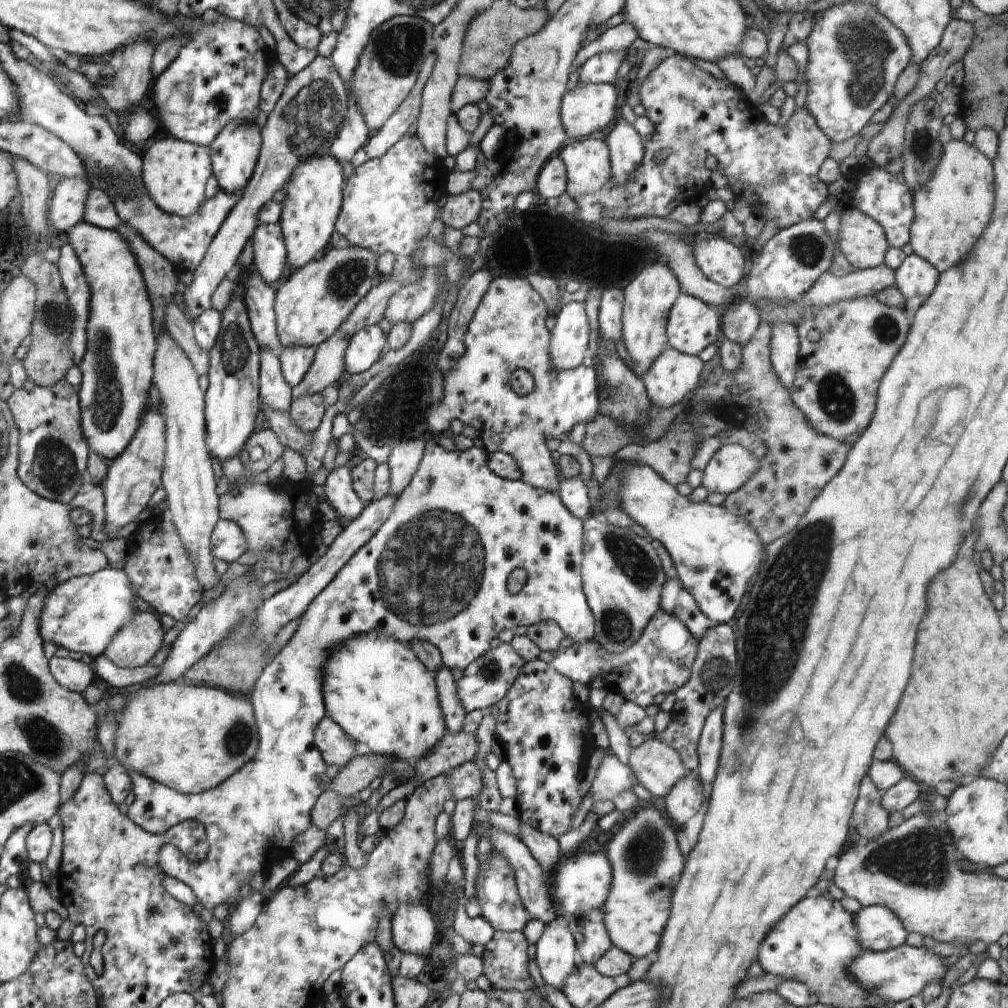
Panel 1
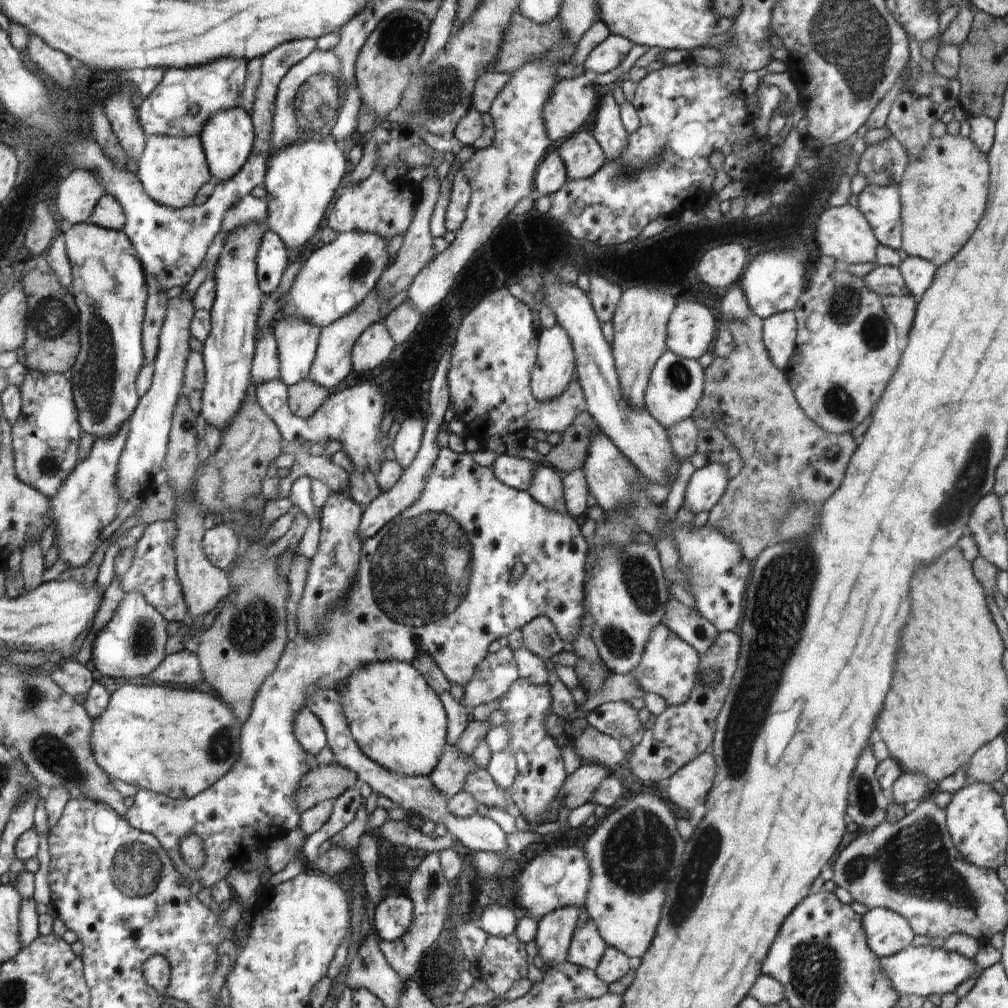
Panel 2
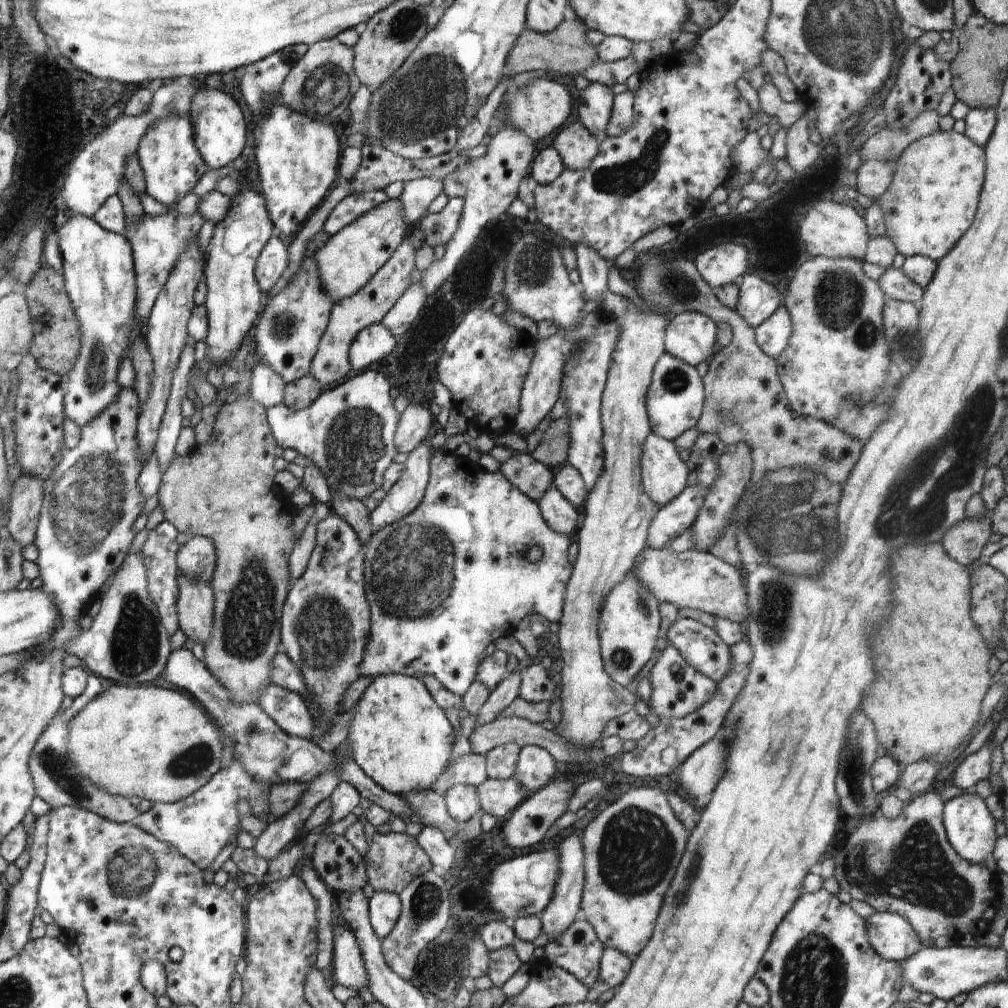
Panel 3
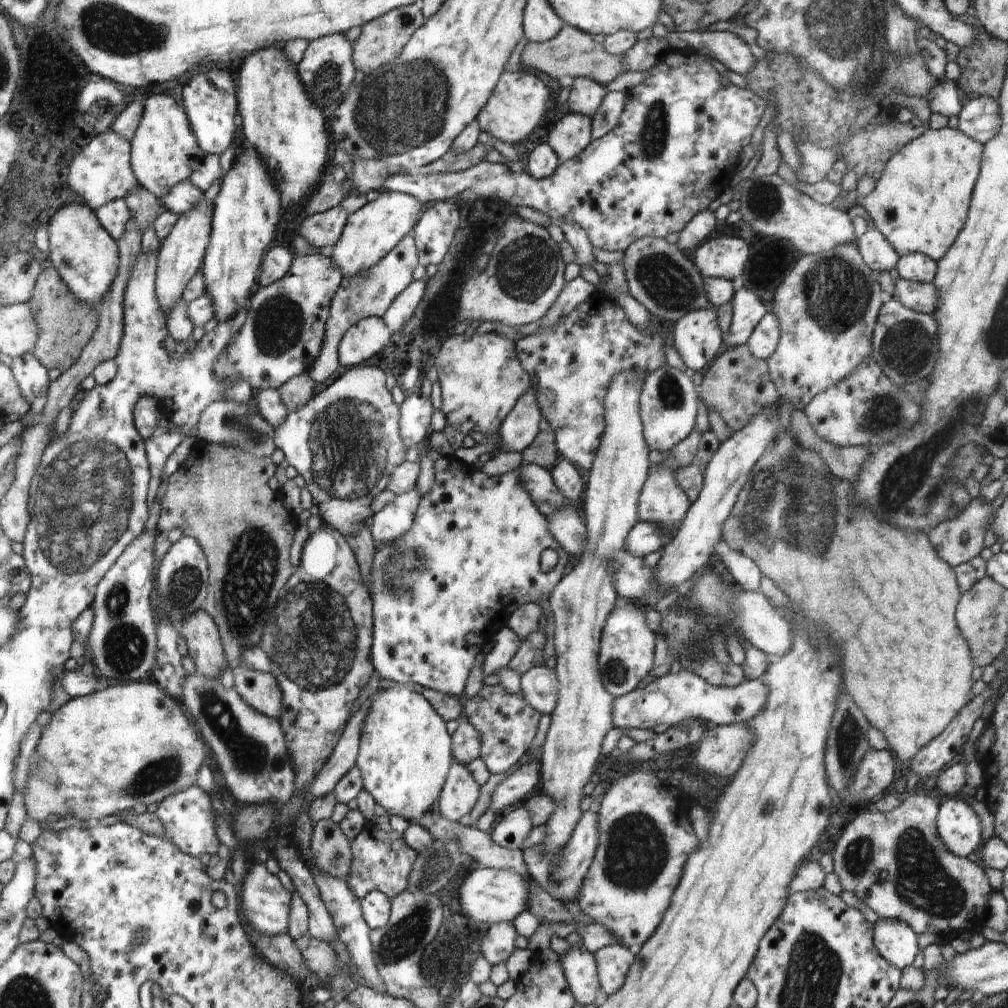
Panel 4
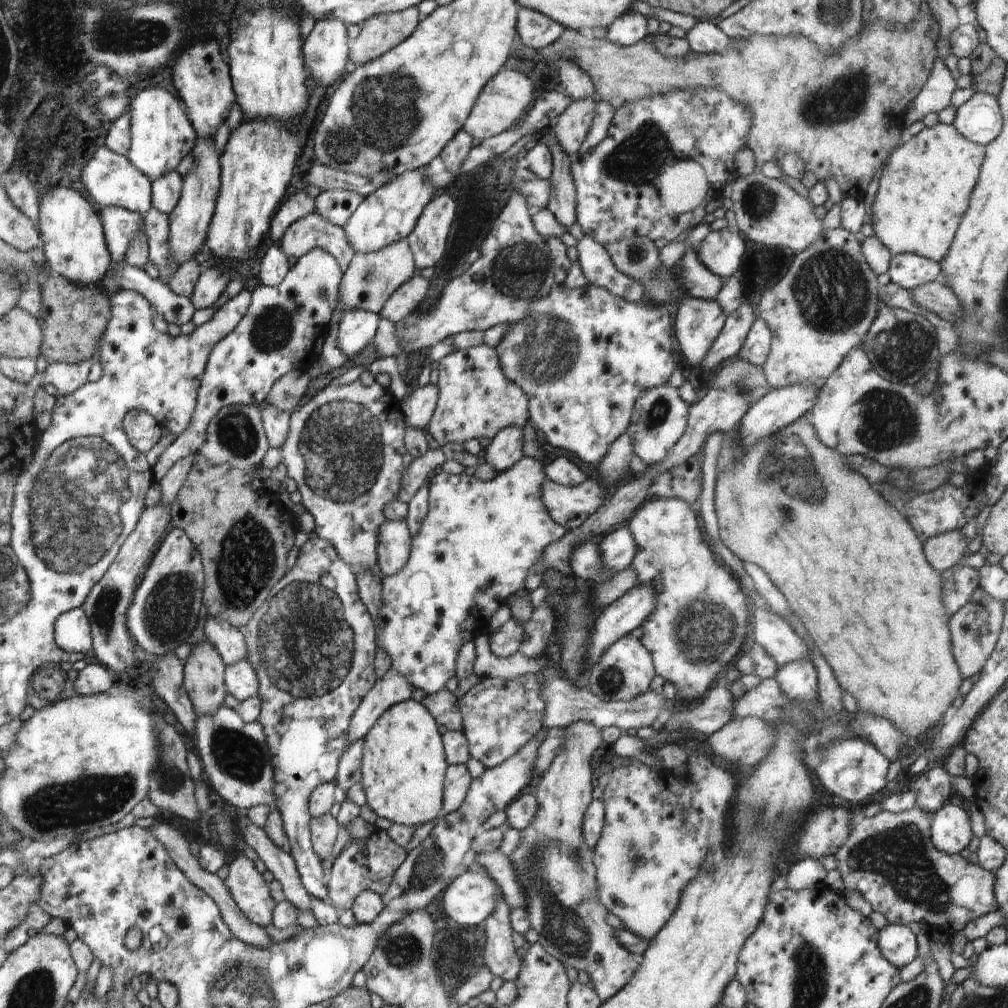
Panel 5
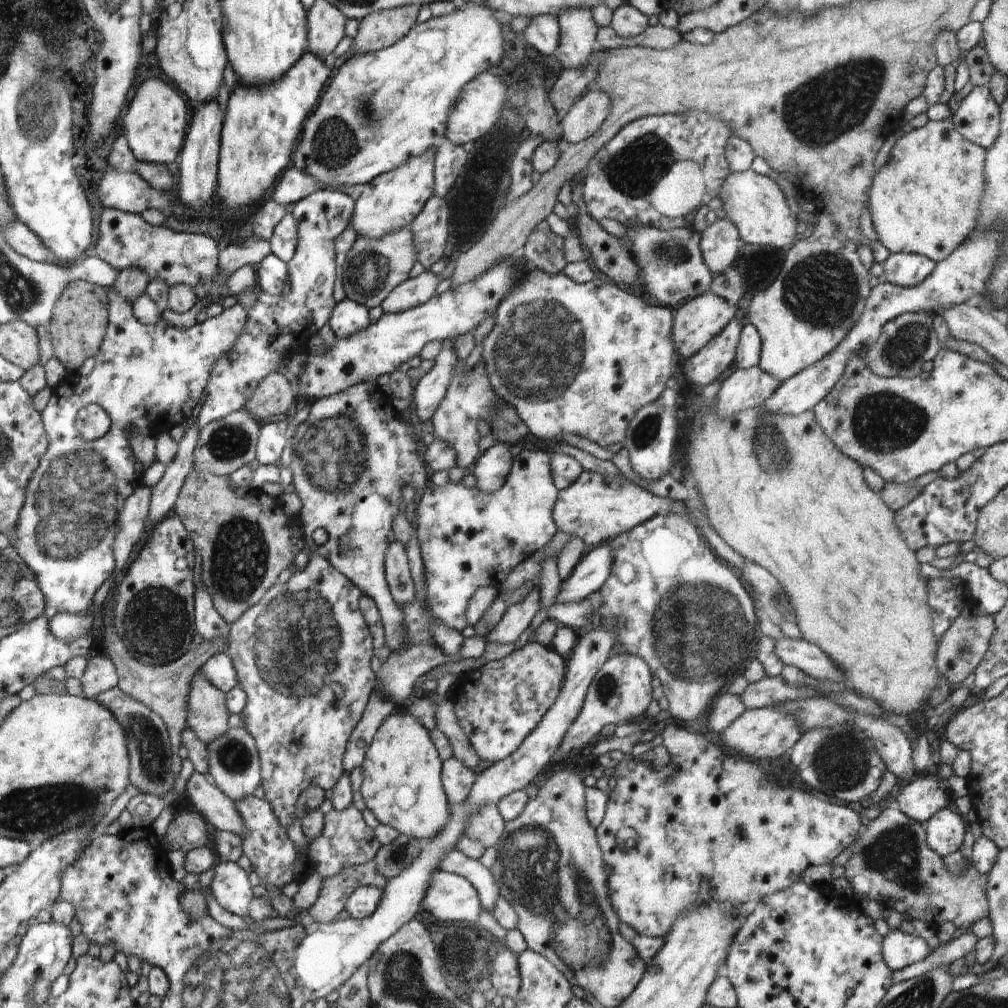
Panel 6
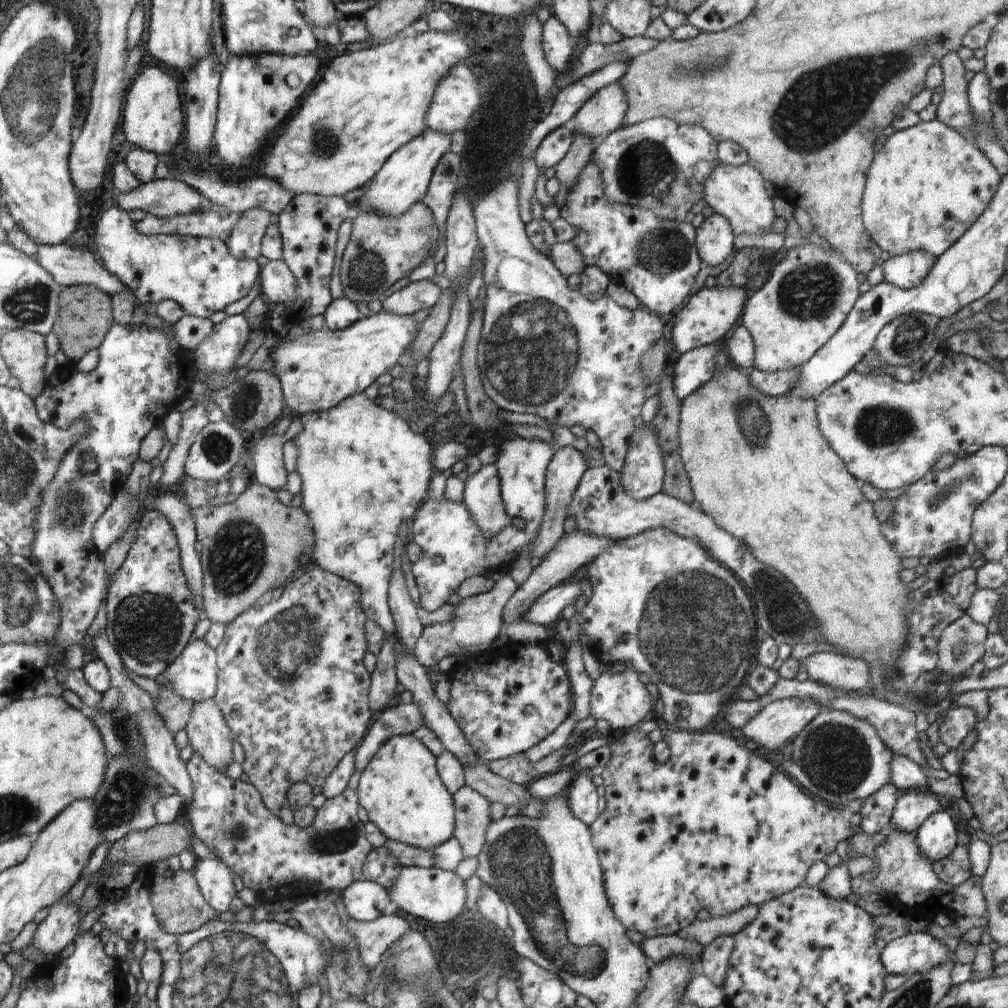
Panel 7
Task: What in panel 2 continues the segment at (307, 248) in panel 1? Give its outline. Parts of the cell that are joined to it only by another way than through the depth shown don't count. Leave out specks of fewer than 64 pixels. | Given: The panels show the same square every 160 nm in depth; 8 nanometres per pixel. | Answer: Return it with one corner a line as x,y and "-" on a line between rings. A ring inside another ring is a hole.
333,136
318,140
294,141
276,149
267,160
267,174
262,186
266,189
268,228
275,232
287,248
302,248
320,226
328,204
334,198
346,174
346,156
336,146

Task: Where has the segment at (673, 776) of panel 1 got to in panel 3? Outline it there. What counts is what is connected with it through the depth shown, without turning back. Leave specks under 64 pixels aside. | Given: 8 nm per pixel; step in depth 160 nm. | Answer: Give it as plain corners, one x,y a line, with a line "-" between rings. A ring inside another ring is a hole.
498,716
492,722
473,727
469,738
471,752
477,755
488,754
488,751
492,750
495,746
509,742
517,742
520,746
538,745
544,750
547,750
556,762
578,762
578,764
580,764
580,762
584,764
595,762
602,764
603,759
606,758
603,752
597,748
596,744
586,749
572,745
568,741
565,741
558,733
554,732
550,725
532,723
522,717

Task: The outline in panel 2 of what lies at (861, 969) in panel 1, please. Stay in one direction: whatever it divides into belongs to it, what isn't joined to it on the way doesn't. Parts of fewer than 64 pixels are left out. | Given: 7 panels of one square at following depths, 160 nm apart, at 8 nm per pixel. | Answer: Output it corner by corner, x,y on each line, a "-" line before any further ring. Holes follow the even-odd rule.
931,945
912,946
904,948
896,955
879,957
881,971
894,984
895,991
901,995
918,995
926,998
929,994
948,994
954,992
964,980
977,978
982,969
978,968
974,958
962,956

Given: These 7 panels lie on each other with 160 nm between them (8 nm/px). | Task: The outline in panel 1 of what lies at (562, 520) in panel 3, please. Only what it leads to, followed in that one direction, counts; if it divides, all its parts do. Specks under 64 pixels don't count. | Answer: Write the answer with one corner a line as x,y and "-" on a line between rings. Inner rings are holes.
526,277
493,278
475,310
466,336
465,353
444,377
443,397
432,405
427,437
450,434
450,422
458,418
480,432
488,453
504,451
512,456
521,468
522,481
557,494
560,480
546,448
546,438
557,438
579,422
595,418
599,411
598,380
594,367
584,364
559,373
551,368
551,332
544,326
549,316
544,303
-
518,368
528,370
535,382
533,391
525,396
518,396
510,387
510,375
-
502,440
506,440
504,446
500,444

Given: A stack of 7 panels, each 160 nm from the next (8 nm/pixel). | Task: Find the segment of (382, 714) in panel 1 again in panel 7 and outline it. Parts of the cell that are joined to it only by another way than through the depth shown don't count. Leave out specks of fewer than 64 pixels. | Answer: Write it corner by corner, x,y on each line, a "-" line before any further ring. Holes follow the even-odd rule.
412,735
389,738
362,770
356,789
359,804
366,809
368,818
387,839
407,844
425,851
432,851
450,840
454,830
454,807
451,791
439,776
438,758

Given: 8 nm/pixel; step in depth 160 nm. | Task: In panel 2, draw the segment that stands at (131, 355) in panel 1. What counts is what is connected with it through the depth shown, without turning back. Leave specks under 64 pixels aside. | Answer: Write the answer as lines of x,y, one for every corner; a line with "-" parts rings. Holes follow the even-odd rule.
86,222
72,225
63,235
66,237
71,273
76,276
76,280
72,279
71,293
80,309
80,340
83,343
79,360
72,367
69,379
74,386
79,423
83,425
84,432
94,438
112,436
134,414
141,397
138,396
135,382
138,370
147,362
143,352
143,320
146,318
148,299
146,274
135,245
123,230
105,229

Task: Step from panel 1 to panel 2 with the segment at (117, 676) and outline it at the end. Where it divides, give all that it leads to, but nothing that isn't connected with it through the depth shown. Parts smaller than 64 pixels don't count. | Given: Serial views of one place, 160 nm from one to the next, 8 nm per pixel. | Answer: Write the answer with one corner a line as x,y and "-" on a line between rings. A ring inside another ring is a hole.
188,647
173,654
169,654
150,675
146,677
164,682
164,684
200,684
204,682
203,672
198,655

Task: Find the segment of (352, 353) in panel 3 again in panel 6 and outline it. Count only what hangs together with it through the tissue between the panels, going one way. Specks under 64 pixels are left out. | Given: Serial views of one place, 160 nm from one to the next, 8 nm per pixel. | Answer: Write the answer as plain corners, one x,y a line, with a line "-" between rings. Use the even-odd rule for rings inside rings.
346,297
332,309
328,326
338,338
346,338
363,331
370,324
368,309

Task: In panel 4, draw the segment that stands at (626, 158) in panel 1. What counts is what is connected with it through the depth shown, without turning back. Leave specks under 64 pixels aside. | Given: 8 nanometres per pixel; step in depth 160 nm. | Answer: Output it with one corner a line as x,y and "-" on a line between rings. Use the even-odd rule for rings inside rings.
574,77
567,82
570,89
567,99
570,112
585,114
592,118
607,93
605,86
586,77

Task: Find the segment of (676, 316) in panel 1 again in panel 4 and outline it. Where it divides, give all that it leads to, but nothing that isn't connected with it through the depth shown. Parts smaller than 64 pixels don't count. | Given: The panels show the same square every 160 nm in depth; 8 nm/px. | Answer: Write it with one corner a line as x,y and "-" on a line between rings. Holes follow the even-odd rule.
705,308
687,312
675,322
673,346
692,372
710,364
722,346
716,318
719,318
717,308

